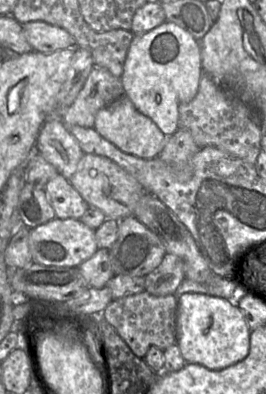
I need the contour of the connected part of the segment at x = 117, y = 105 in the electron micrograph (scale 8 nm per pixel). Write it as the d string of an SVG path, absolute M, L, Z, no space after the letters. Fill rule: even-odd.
M126 95L100 109L96 113L93 127L121 151L144 159L158 157L166 140L166 135L159 127L149 117L140 113Z

